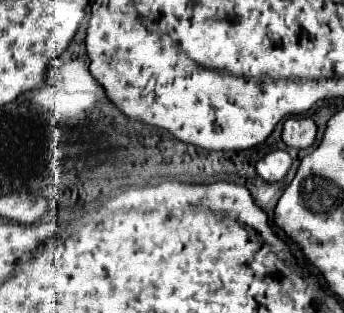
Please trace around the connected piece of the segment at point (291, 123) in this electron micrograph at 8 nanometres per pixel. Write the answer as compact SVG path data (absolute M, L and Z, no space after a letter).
M289 118L283 124L283 142L293 148L309 148L315 142L317 126L311 118Z

